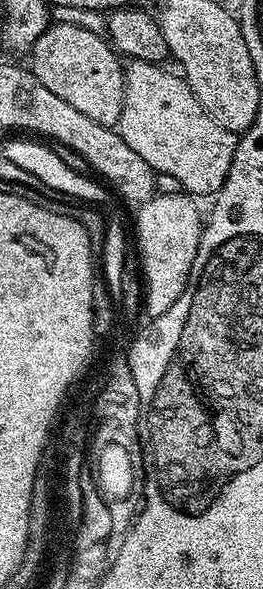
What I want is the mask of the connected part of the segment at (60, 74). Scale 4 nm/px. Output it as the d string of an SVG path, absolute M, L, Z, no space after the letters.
M53 22L31 47L33 74L50 92L67 100L71 108L95 120L95 124L116 127L123 112L125 71L122 59L102 35L87 32L75 24Z

